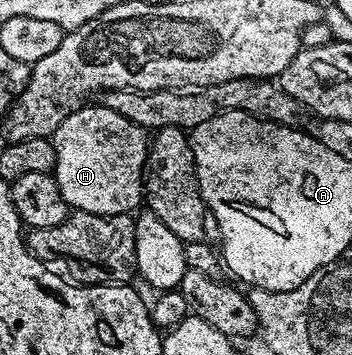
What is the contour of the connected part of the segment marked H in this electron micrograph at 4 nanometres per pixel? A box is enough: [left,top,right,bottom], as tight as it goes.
[50,106,149,216]

